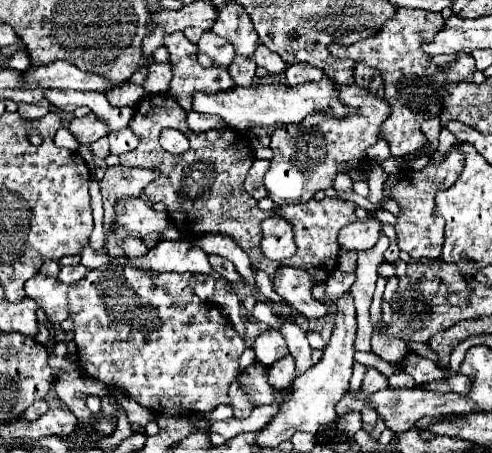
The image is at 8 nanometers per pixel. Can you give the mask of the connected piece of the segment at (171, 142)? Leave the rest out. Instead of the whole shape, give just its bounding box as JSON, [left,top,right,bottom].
[163,128,190,154]

